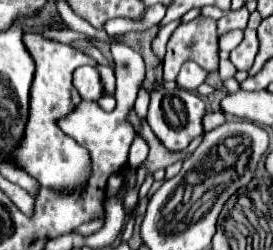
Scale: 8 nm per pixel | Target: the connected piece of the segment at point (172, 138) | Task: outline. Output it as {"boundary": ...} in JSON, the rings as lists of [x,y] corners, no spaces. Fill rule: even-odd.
{"boundary":[[[158,90],[150,92],[150,108],[148,108],[148,124],[156,138],[170,150],[184,150],[196,136],[202,134],[202,116],[204,116],[204,100],[196,94],[160,94]]]}

